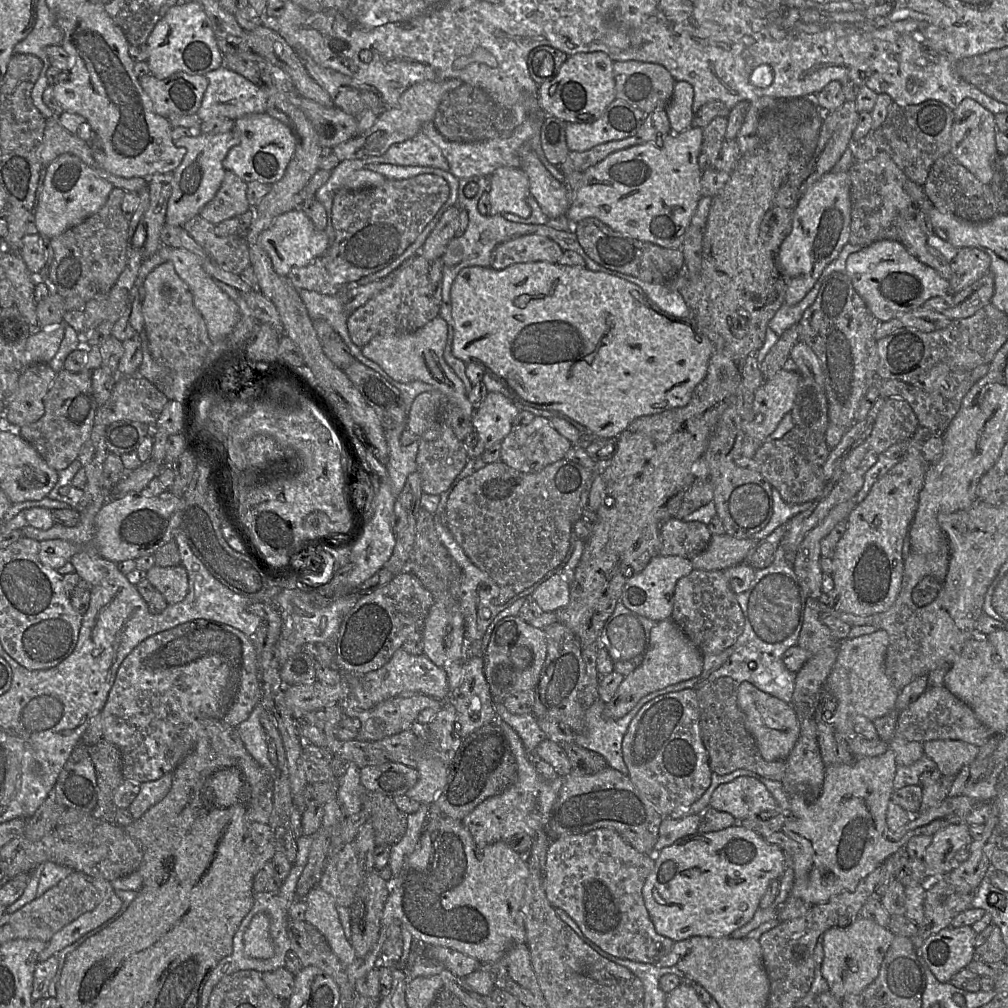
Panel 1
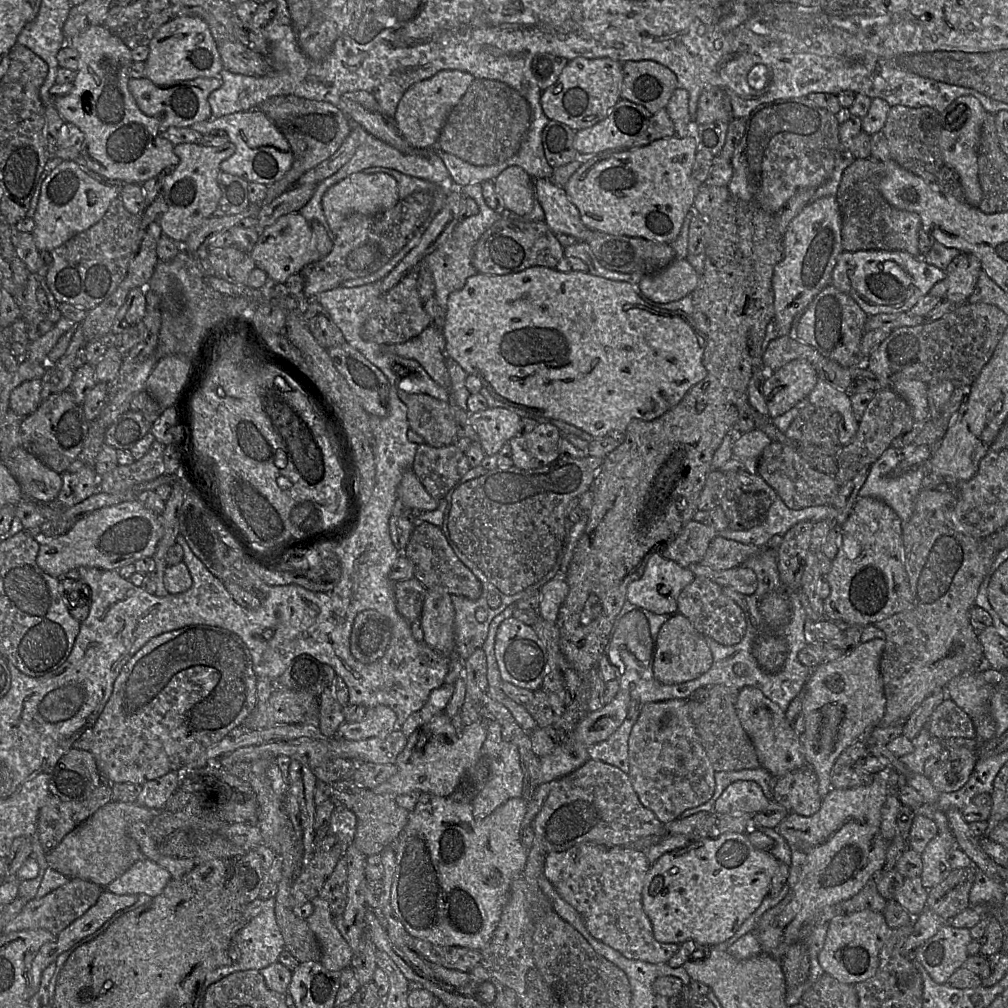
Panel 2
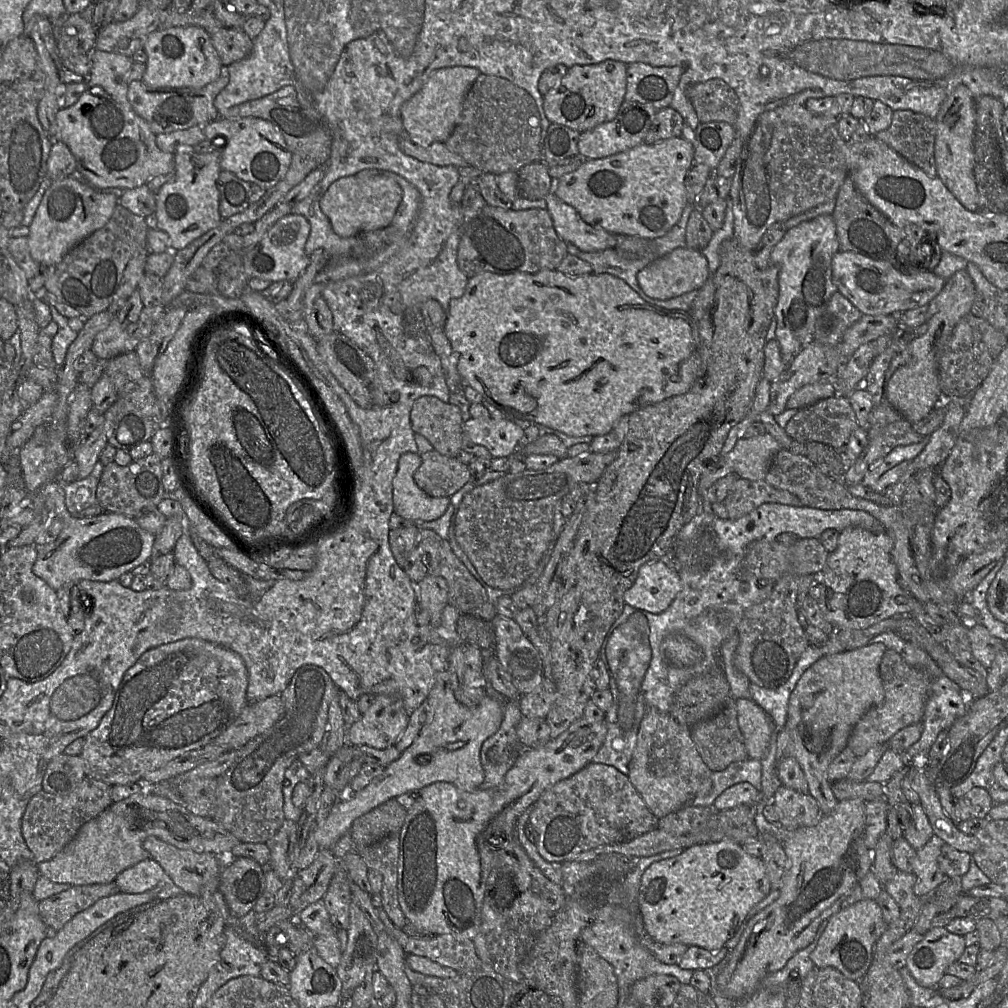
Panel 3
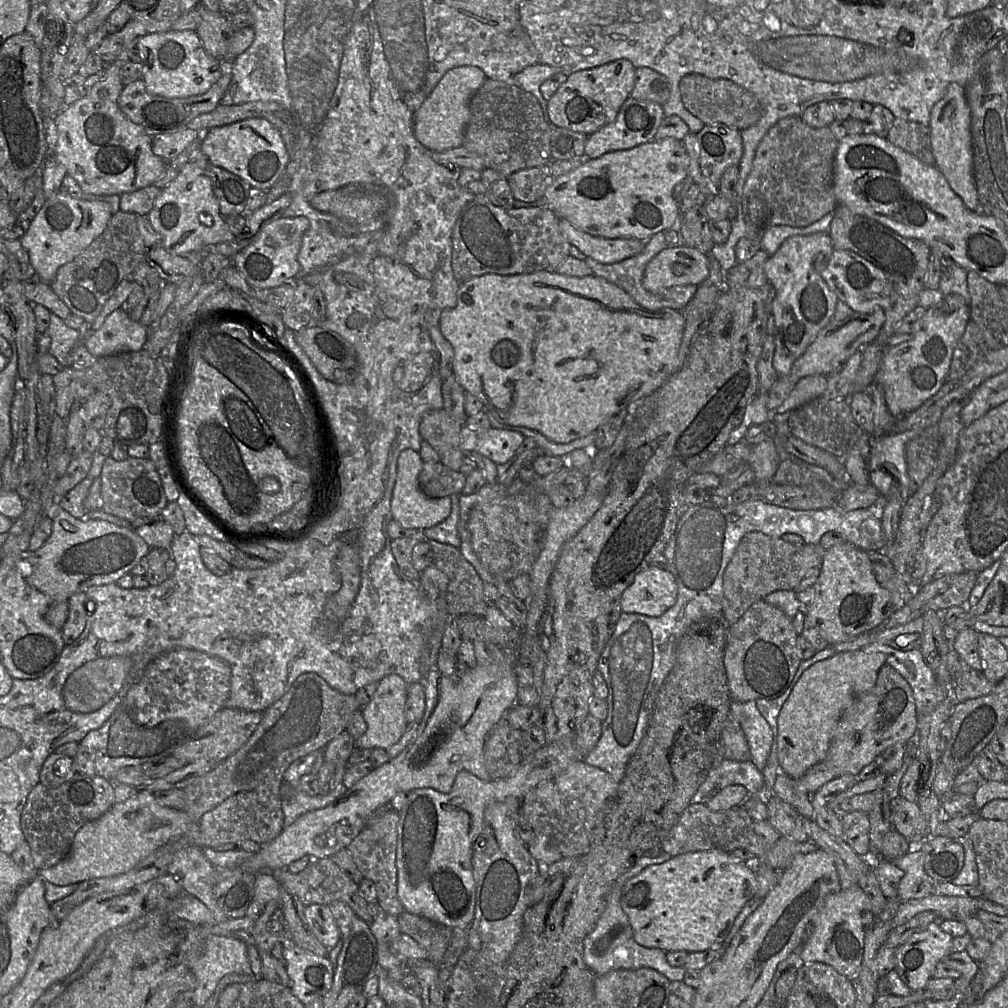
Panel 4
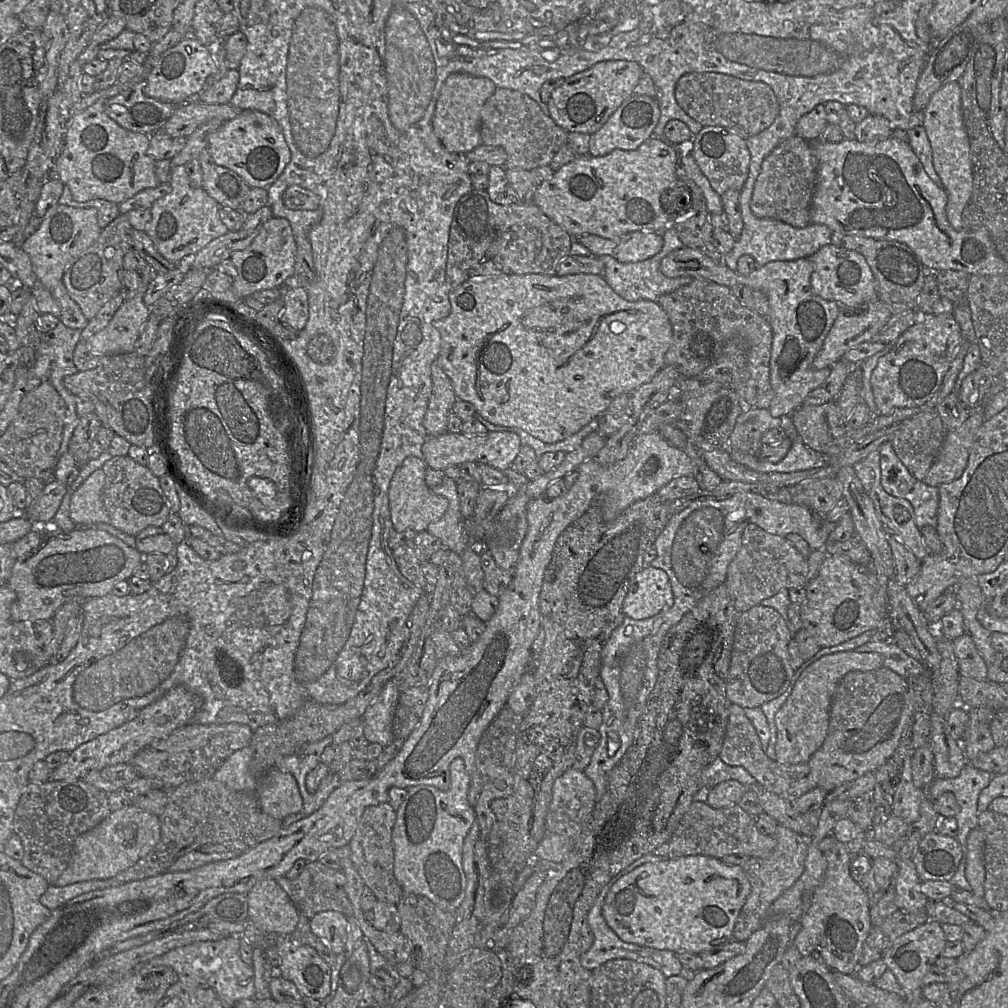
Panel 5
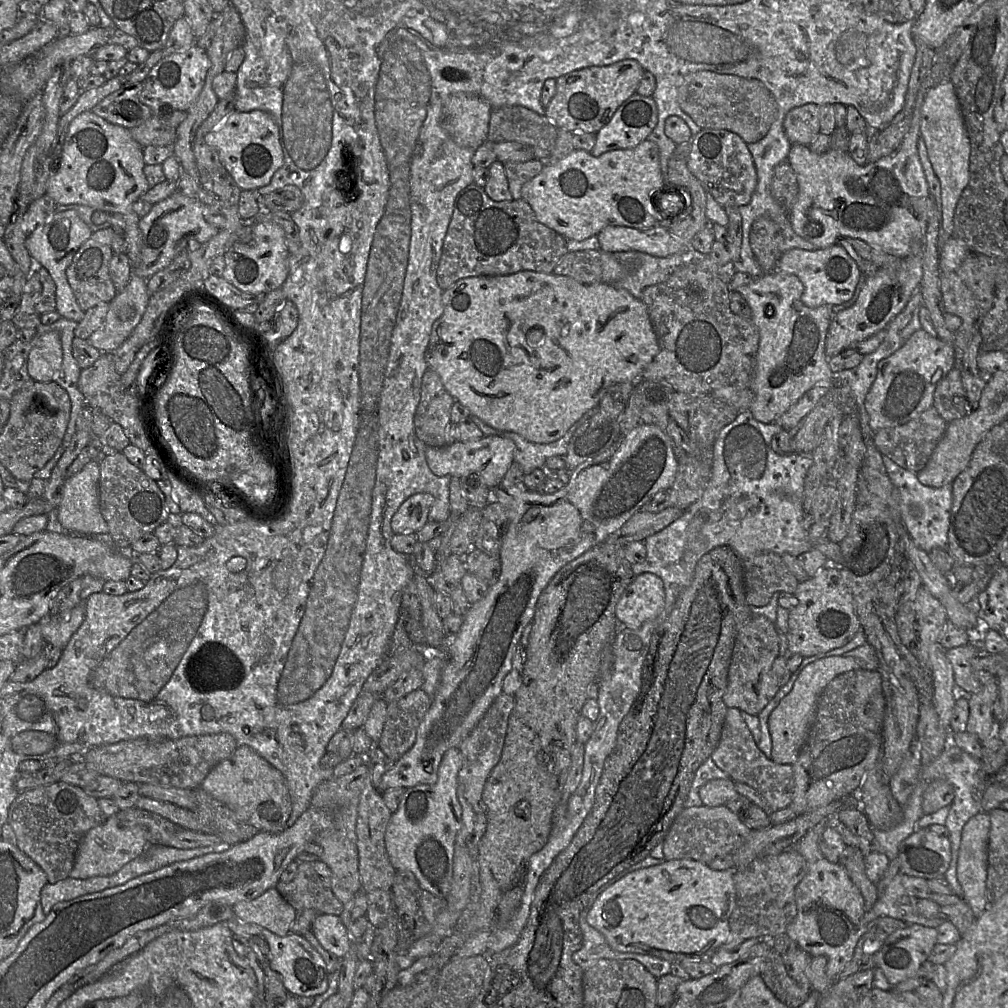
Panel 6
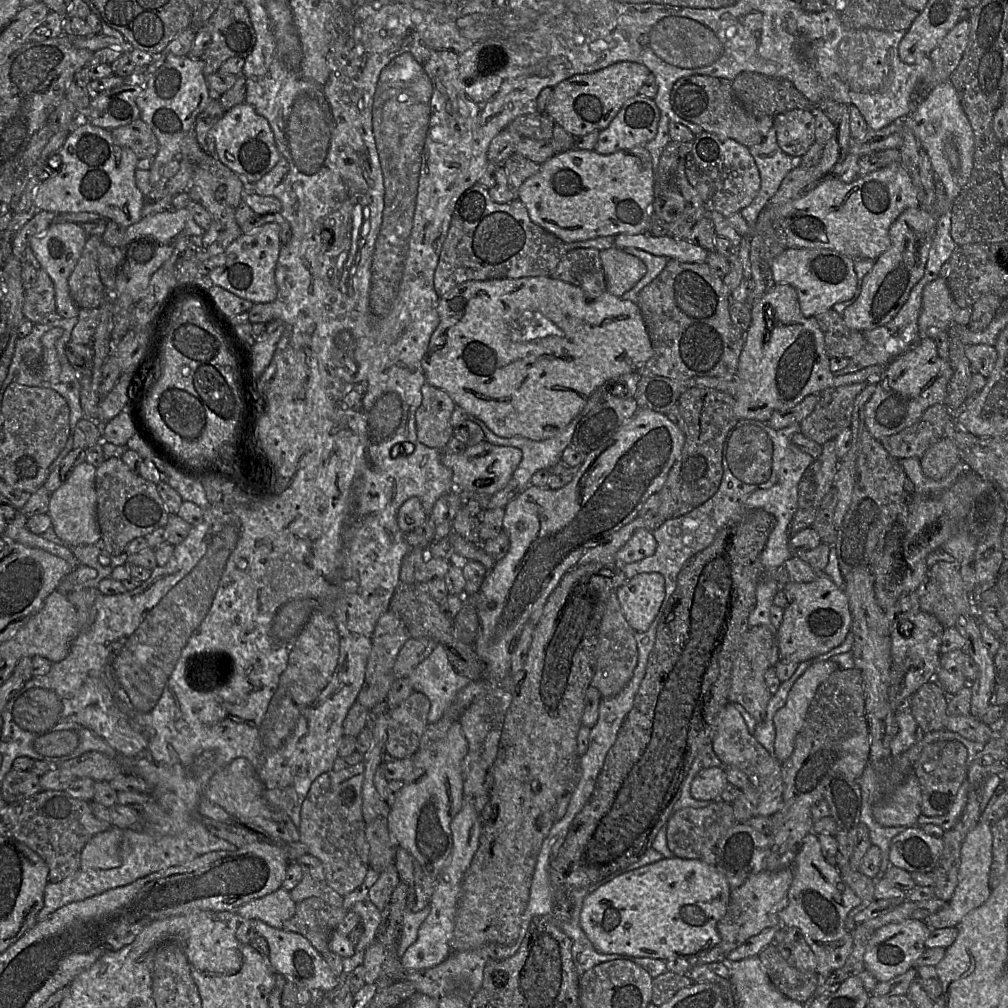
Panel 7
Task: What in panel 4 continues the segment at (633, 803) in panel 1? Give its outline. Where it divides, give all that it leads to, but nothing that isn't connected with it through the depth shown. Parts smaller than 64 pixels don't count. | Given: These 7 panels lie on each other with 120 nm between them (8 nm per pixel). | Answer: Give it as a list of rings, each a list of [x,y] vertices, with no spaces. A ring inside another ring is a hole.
[[[577,760],[556,777],[544,781],[532,790],[521,803],[522,818],[534,832],[534,839],[527,845],[529,853],[541,866],[548,866],[565,858],[578,858],[590,849],[591,831],[597,814],[616,793],[618,784],[602,769]]]

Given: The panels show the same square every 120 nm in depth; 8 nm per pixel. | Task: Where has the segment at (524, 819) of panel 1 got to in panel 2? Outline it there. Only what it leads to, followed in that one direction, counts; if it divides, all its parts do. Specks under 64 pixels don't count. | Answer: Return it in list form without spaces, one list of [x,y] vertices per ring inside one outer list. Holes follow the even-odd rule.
[[[497,721],[487,722],[487,737],[482,747],[482,757],[489,767],[490,776],[483,789],[477,794],[471,805],[473,816],[482,819],[494,812],[511,798],[521,797],[524,783],[524,772],[518,747],[502,737],[502,727]]]

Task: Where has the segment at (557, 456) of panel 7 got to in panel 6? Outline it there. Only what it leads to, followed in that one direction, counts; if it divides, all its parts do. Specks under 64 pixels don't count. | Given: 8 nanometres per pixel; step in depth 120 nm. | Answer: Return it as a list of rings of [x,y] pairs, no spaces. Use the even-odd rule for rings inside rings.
[[[586,411],[582,417],[576,422],[574,423],[569,429],[568,431],[565,433],[565,435],[563,437],[561,437],[560,439],[554,441],[554,442],[551,442],[551,443],[546,443],[546,444],[543,444],[543,443],[534,443],[534,442],[530,442],[528,440],[526,440],[525,438],[523,438],[521,435],[515,433],[515,432],[510,432],[510,431],[503,431],[503,436],[502,437],[506,437],[506,438],[509,438],[511,439],[514,444],[515,444],[515,451],[514,451],[514,461],[516,463],[518,463],[523,471],[524,474],[529,474],[531,473],[532,471],[534,471],[535,469],[538,469],[538,468],[544,468],[545,466],[545,463],[546,463],[546,460],[550,457],[553,457],[553,456],[558,456],[558,455],[566,455],[567,454],[567,448],[568,448],[568,444],[570,442],[570,439],[571,437],[573,436],[574,432],[576,431],[577,429],[577,423],[589,412]]]

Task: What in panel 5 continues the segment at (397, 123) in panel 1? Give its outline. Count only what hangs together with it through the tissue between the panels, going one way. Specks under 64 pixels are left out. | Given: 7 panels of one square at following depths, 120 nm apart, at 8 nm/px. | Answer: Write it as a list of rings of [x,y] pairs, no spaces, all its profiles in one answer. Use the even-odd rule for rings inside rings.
[[[455,73],[447,77],[437,99],[432,119],[434,133],[447,151],[466,154],[482,143],[481,110],[495,89],[494,83],[485,77],[466,73]]]

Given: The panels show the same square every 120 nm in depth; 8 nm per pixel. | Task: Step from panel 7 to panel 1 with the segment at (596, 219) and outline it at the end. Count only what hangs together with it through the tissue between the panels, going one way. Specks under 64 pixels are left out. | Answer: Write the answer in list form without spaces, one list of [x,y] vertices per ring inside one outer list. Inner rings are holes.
[[[690,127],[681,133],[670,132],[664,136],[661,136],[653,141],[649,141],[643,144],[635,145],[620,151],[616,151],[608,155],[605,159],[600,161],[594,166],[589,167],[582,173],[581,185],[576,191],[571,191],[571,205],[566,213],[566,217],[575,226],[578,222],[585,218],[596,218],[609,226],[612,230],[629,236],[631,238],[656,244],[658,246],[669,249],[681,249],[681,245],[684,241],[685,233],[688,227],[691,225],[691,219],[696,211],[698,202],[701,195],[701,175],[702,171],[698,164],[698,157],[703,143],[703,128]]]

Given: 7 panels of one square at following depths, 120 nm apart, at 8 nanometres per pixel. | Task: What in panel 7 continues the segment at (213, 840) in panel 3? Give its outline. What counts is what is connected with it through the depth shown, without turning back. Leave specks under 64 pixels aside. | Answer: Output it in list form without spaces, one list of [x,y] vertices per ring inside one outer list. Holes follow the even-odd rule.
[[[114,826],[92,836],[81,851],[79,869],[111,869],[120,866],[121,839],[122,830]]]

